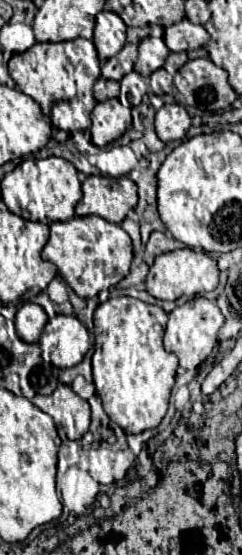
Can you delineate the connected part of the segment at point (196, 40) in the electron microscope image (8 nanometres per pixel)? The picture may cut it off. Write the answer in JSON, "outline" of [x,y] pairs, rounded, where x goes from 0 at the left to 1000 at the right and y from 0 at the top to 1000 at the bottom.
{"outline":[[[760,32],[736,43],[711,43],[678,54],[678,76],[711,94],[769,94],[802,86],[843,86],[860,79],[868,65],[843,54],[843,47],[793,43],[777,32]]]}

